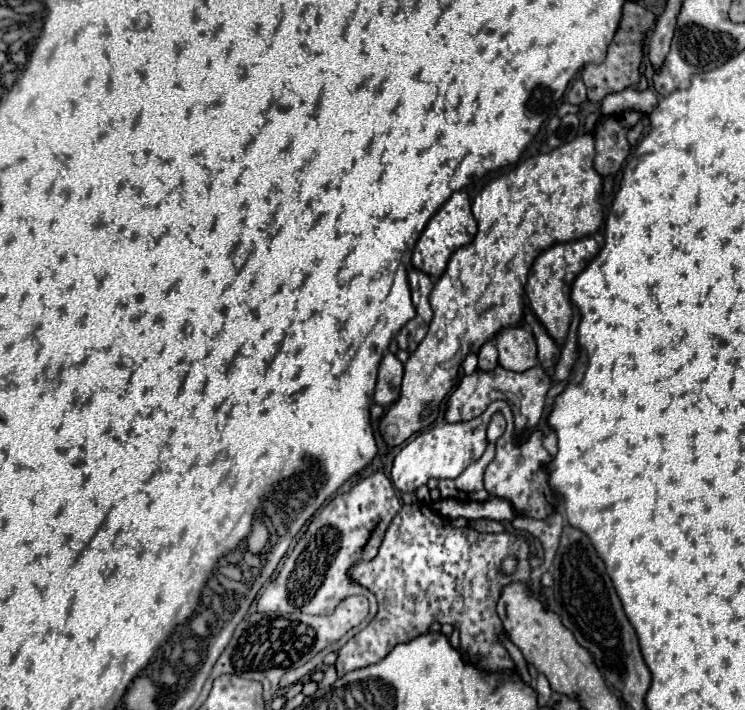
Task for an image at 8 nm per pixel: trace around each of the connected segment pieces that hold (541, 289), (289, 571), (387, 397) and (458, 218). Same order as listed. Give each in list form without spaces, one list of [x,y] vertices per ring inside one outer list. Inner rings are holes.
[[[591,236],[581,238],[581,240],[573,240],[573,242],[553,244],[551,248],[547,248],[545,252],[541,252],[535,258],[535,262],[533,262],[531,270],[529,270],[529,280],[525,284],[525,296],[529,300],[529,306],[533,302],[533,312],[535,312],[537,320],[547,328],[549,336],[557,344],[565,342],[569,322],[571,322],[571,316],[573,316],[573,304],[569,300],[571,284],[577,278],[577,274],[587,268],[589,260],[593,260],[593,256],[597,256],[595,248],[599,252],[599,244]]]
[[[375,472],[361,480],[357,486],[353,486],[345,494],[337,494],[327,506],[323,506],[309,522],[303,538],[295,544],[289,558],[285,558],[283,568],[279,570],[277,578],[265,588],[265,592],[259,598],[259,612],[293,612],[299,610],[303,614],[331,614],[337,604],[355,594],[363,594],[369,598],[369,616],[363,620],[359,628],[353,628],[345,638],[341,638],[337,644],[329,646],[329,652],[337,652],[355,632],[359,632],[363,626],[367,626],[373,616],[377,614],[377,600],[359,584],[353,584],[347,576],[347,570],[353,566],[355,560],[371,560],[375,558],[385,530],[391,524],[393,516],[399,512],[401,502],[389,482],[389,478],[383,472]],[[365,492],[377,492],[377,504],[369,500]]]
[[[387,354],[381,360],[377,388],[375,388],[375,394],[383,398],[375,398],[375,404],[381,404],[381,406],[393,404],[399,398],[401,380],[403,380],[403,364],[393,354]]]
[[[455,192],[439,210],[437,214],[429,220],[429,224],[425,226],[421,238],[417,241],[415,248],[412,252],[411,264],[415,269],[433,276],[433,278],[439,278],[445,268],[447,268],[447,262],[451,258],[451,254],[469,244],[473,240],[473,236],[477,234],[477,222],[473,218],[473,212],[471,212],[471,200],[467,196],[467,192]]]

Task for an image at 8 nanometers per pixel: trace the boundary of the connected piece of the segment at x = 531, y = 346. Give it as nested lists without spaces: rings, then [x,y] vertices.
[[[527,324],[501,328],[495,336],[495,344],[499,350],[499,364],[513,372],[525,372],[533,368],[537,362],[537,344],[527,328]]]

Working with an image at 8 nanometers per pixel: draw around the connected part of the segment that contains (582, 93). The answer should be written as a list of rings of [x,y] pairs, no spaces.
[[[581,78],[573,80],[571,88],[567,90],[567,100],[569,100],[571,104],[583,104],[583,102],[587,100],[587,88],[585,88],[585,84],[583,84]]]

